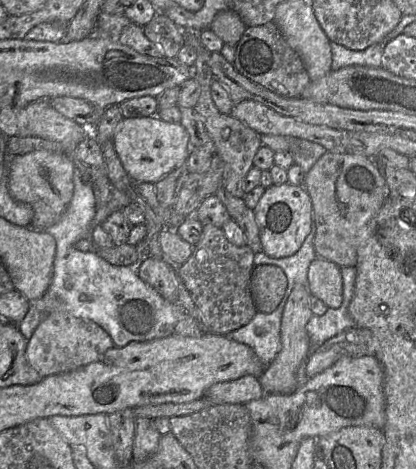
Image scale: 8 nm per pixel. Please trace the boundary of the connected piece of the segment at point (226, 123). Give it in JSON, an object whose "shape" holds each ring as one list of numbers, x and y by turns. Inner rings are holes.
{"shape":[[185,27,184,31,185,34,189,34,190,45,193,46,196,52,193,76,197,78,200,84,200,95,194,109,201,116,201,120,215,144,215,153,218,154,224,162,223,186,231,195,243,198,246,194,242,189,243,179,248,169,253,165,253,158,259,146,262,145,261,135,232,115,221,113,215,106,211,96,211,83,214,77,208,63,211,51,200,41,200,33,203,30]]}

